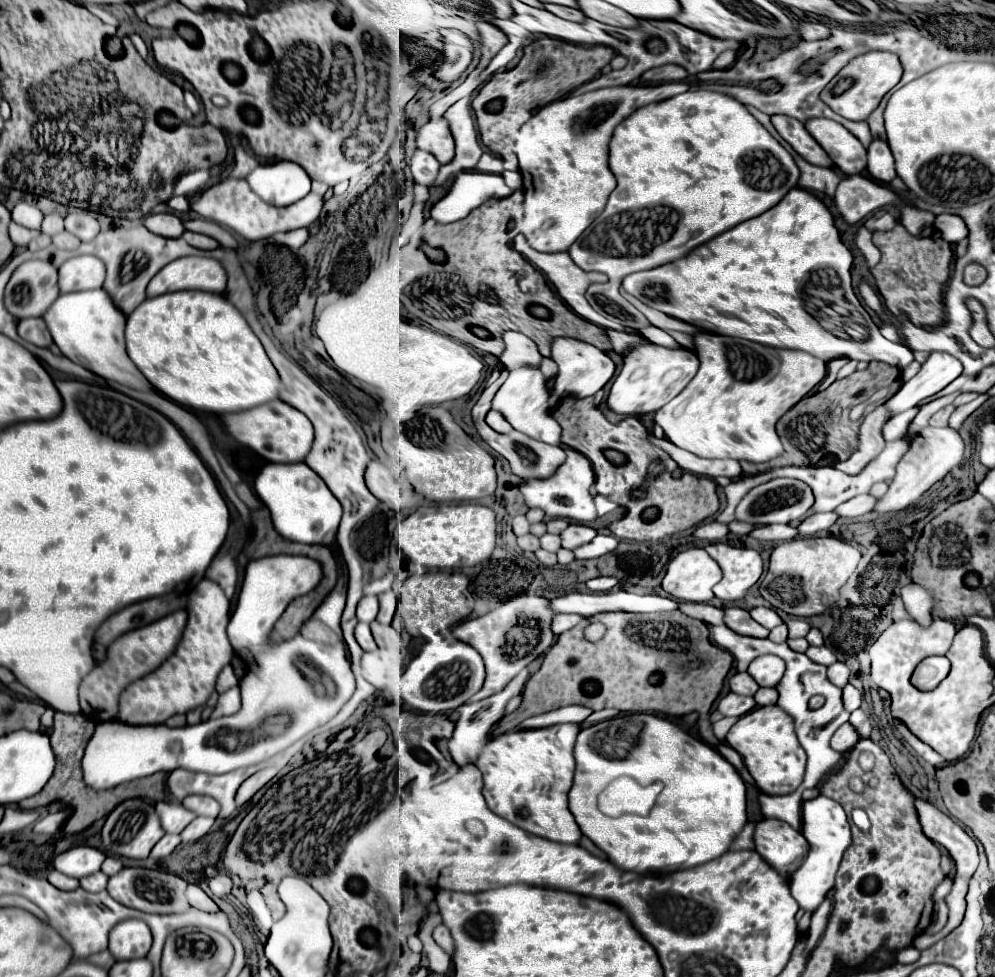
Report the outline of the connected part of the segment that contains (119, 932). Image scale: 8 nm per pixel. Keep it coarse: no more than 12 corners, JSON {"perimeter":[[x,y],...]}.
{"perimeter":[[125,919],[109,933],[117,961],[145,957],[151,929]]}

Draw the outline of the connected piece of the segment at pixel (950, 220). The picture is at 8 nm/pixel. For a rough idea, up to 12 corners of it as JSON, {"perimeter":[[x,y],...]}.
{"perimeter":[[937,215],[935,227],[951,245],[967,237],[957,215]]}

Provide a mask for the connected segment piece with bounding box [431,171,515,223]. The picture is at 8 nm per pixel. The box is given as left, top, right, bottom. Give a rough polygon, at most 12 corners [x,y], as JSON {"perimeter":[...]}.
{"perimeter":[[463,171],[433,205],[439,223],[465,219],[515,189],[501,175]]}

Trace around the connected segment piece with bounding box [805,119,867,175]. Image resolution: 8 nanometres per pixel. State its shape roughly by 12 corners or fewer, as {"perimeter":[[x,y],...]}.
{"perimeter":[[843,125],[805,129],[845,175],[865,171],[867,151]]}

